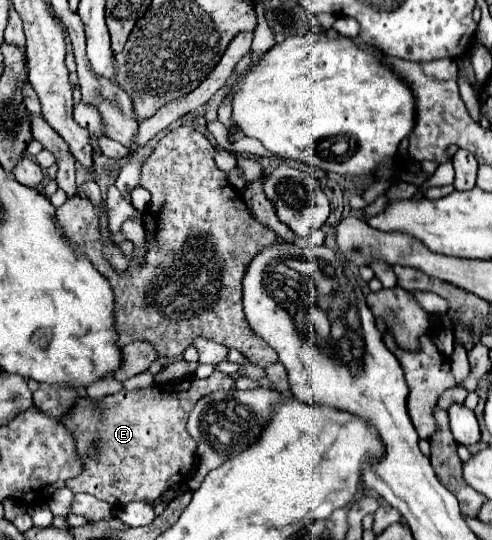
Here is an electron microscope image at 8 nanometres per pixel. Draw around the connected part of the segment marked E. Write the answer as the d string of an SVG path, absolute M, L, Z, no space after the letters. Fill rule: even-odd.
M216 370L210 378L204 378L204 380L184 378L184 382L170 382L164 386L154 384L150 388L134 390L134 392L120 390L116 394L102 398L100 402L94 402L90 396L76 398L76 404L62 418L62 424L72 434L76 452L84 466L78 476L66 482L66 486L74 494L86 492L108 504L128 504L132 500L154 502L156 498L160 498L160 494L166 488L180 484L194 466L196 442L186 432L186 420L196 400L200 400L204 394L210 394L214 390L232 390L232 388L234 388L234 380Z

